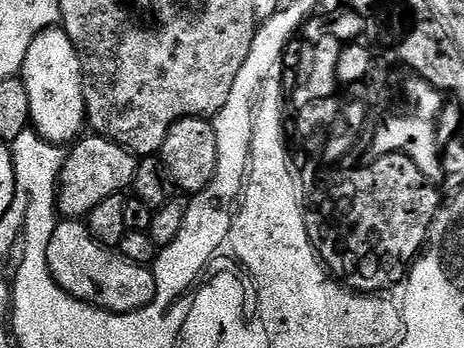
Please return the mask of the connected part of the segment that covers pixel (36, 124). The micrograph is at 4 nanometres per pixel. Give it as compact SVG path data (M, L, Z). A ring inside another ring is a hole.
M51 28L40 32L36 40L32 40L32 48L28 48L28 56L22 65L20 77L28 88L28 104L33 129L38 131L41 138L49 142L73 143L83 133L88 119L82 87L80 56L65 30Z

